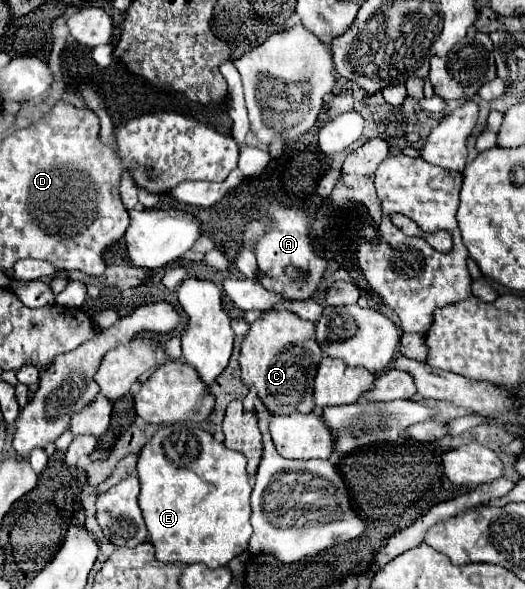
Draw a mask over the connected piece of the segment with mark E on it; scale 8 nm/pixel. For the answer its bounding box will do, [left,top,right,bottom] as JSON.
[137,425,253,569]

